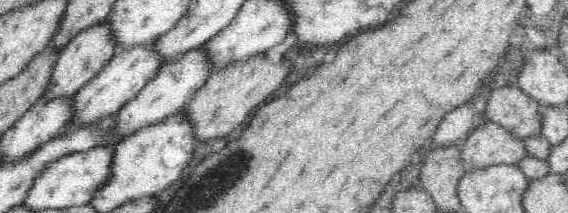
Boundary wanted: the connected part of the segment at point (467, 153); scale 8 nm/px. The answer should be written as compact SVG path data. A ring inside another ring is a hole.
M481 117L480 125L465 136L464 142L460 145L459 153L461 159L468 168L480 168L493 164L516 164L518 159L530 151L527 141L513 136L501 124L494 122L489 117Z

